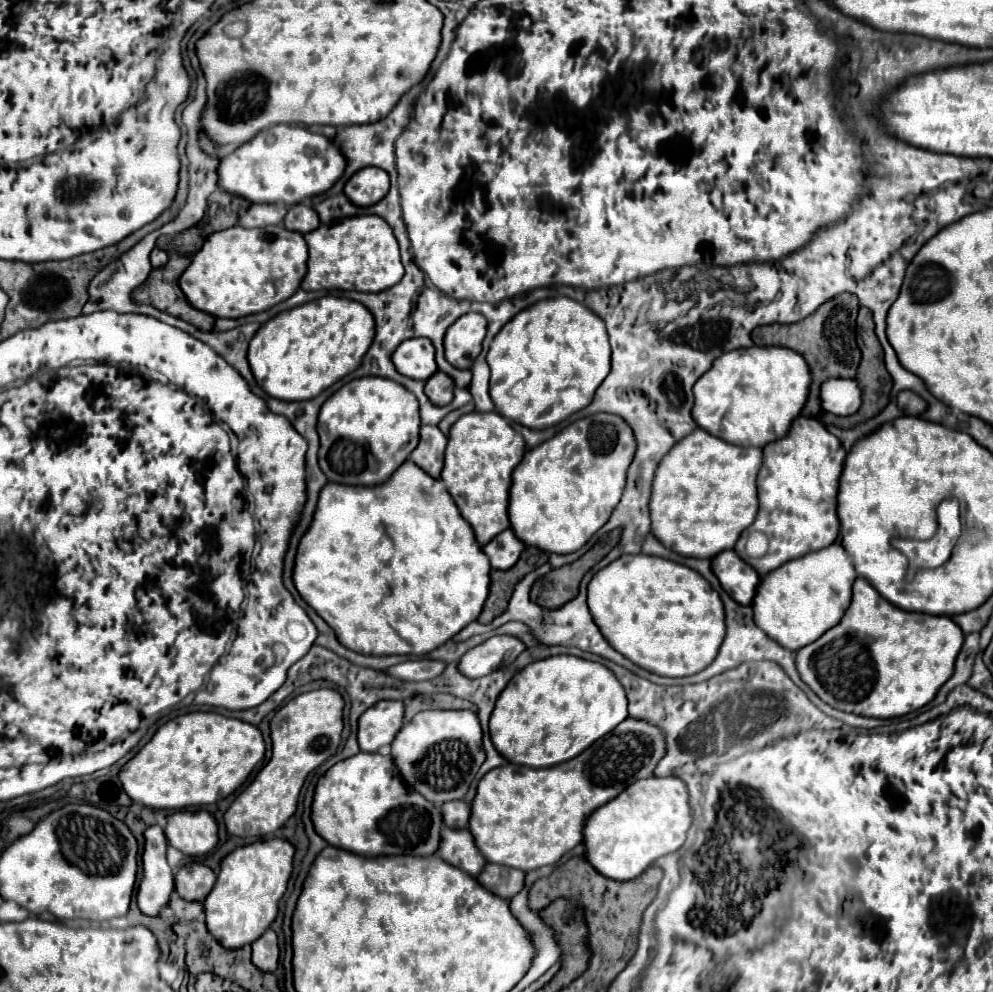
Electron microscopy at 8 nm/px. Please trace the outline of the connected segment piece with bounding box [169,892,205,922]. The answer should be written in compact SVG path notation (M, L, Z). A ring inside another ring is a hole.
M175 892L171 896L171 902L169 902L169 908L177 914L177 918L181 922L193 922L197 918L203 918L205 914L205 908L201 902L187 902L183 898L179 898Z

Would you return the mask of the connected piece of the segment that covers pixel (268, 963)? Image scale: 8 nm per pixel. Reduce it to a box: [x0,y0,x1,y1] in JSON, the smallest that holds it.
[253,930,279,972]

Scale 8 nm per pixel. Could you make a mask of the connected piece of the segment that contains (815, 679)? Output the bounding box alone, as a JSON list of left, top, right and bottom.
[797,578,963,718]

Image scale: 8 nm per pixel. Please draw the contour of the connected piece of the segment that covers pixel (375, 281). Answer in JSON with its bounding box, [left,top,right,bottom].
[301,216,403,292]

